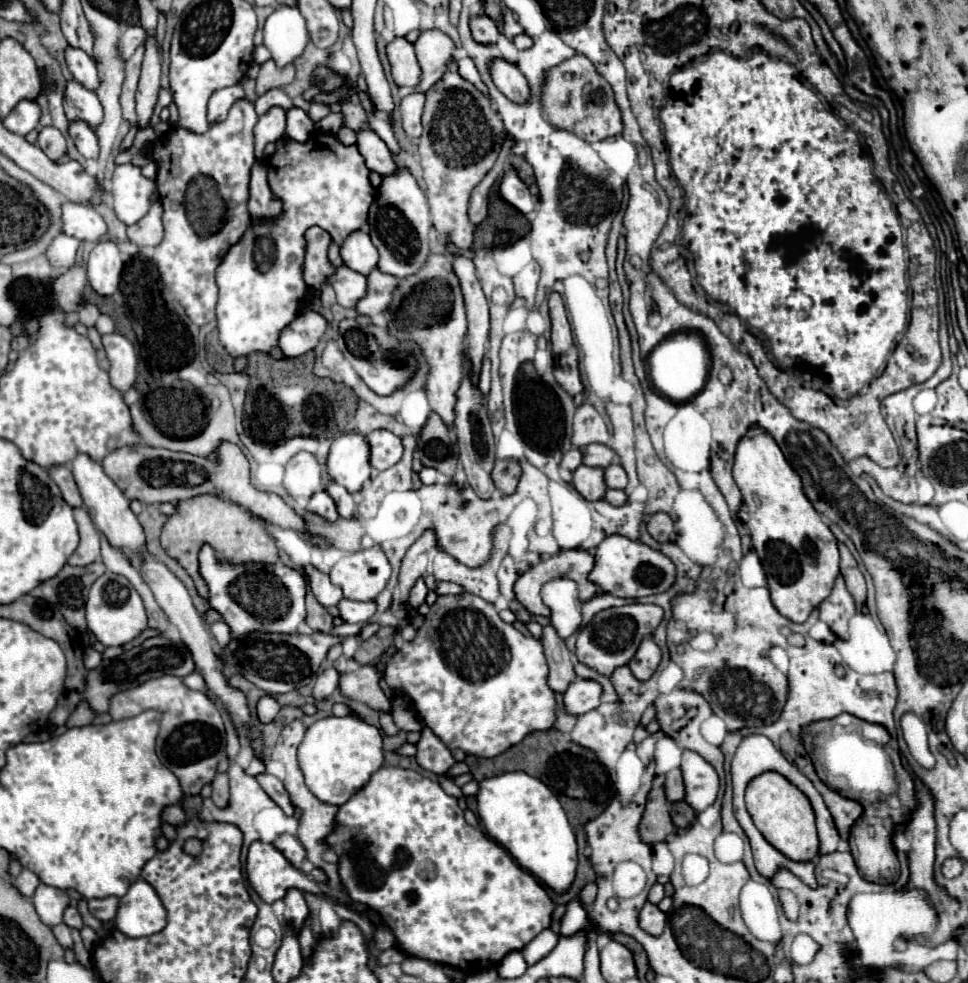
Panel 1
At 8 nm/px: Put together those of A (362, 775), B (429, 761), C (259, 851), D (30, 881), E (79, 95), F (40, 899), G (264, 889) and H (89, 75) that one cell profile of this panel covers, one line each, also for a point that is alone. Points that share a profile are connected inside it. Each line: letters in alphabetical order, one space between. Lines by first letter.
A
B
C G
D
E
F
H

